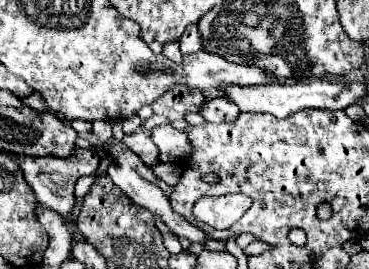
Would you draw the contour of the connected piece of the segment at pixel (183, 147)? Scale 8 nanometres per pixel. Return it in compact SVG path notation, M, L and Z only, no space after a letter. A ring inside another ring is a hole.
M165 123L161 127L155 127L151 131L153 143L161 151L163 163L181 163L193 155L193 147L189 147L189 139L185 133L177 131L171 123Z

